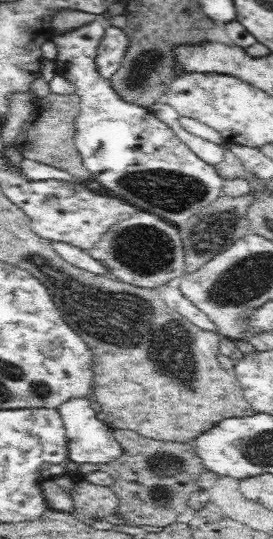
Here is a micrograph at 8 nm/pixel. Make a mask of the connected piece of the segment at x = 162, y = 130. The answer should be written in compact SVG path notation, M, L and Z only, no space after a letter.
M92 21L68 32L54 32L49 40L56 49L56 58L52 60L53 72L66 80L73 93L81 98L81 112L76 117L74 133L76 149L82 155L83 165L93 174L93 178L102 183L102 186L106 186L108 190L112 190L116 196L138 210L154 214L178 226L222 196L225 178L220 175L215 165L208 164L192 153L174 129L150 110L126 104L112 93L110 83L100 75L96 64L97 51L106 27L105 23Z

